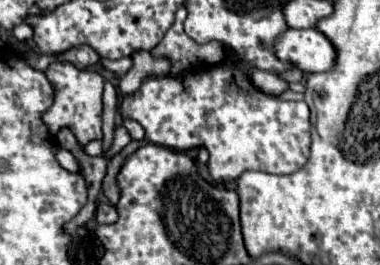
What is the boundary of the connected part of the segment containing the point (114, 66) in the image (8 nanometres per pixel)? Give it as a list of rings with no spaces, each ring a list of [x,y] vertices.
[[[124,57],[124,59],[116,59],[116,61],[106,61],[106,67],[104,69],[112,71],[116,75],[124,75],[130,67],[132,67],[132,59],[130,57]]]

